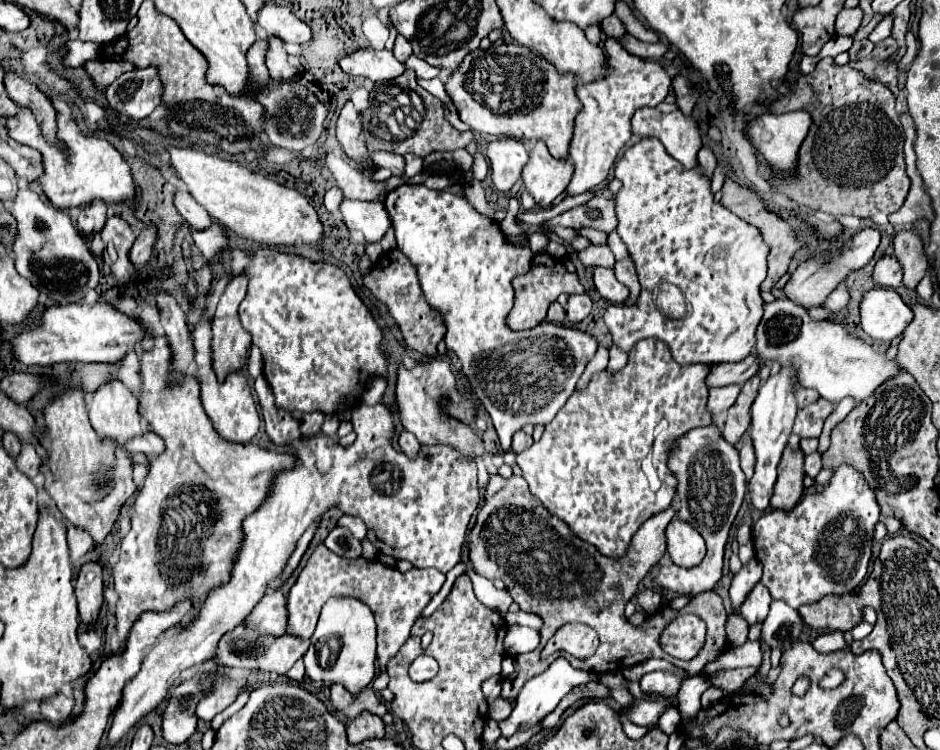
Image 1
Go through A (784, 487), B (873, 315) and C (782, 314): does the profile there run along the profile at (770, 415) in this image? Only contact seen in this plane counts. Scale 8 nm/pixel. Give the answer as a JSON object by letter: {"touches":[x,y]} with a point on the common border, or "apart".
{"A":{"touches":[776,476]},"B":"apart","C":{"touches":[792,369]}}

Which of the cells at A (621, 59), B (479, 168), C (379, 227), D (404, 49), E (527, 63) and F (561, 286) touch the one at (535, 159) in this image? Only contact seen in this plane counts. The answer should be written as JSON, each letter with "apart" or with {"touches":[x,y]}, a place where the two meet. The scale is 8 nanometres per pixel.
{"A":{"touches":[572,172]},"B":"apart","C":"apart","D":"apart","E":{"touches":[549,151]},"F":"apart"}

